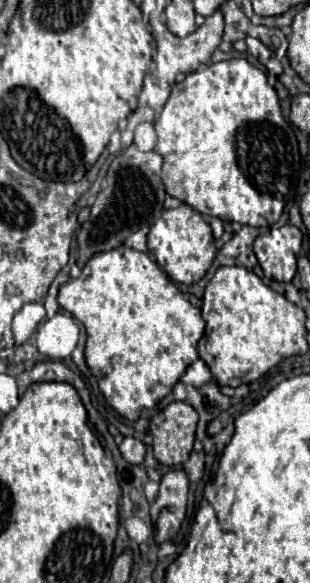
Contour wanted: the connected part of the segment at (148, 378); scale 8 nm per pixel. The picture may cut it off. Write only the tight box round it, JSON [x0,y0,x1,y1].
[58,244,204,420]

